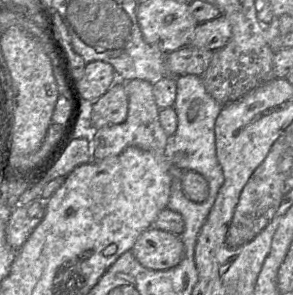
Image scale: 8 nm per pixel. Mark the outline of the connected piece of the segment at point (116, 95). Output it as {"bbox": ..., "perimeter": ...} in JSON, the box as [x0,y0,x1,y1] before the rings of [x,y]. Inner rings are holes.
{"bbox":[91,81,128,129],"perimeter":[[[117,81],[100,98],[93,102],[91,124],[99,129],[104,126],[123,123],[128,113],[128,96],[125,82]]]}

